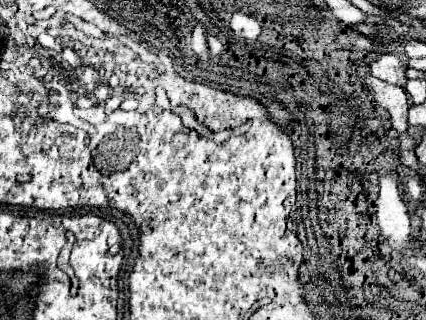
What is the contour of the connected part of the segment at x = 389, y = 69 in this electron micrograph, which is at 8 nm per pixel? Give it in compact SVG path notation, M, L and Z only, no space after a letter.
M387 53L387 55L373 59L369 63L369 69L371 69L373 77L377 77L381 81L387 81L387 83L393 83L399 87L405 87L405 83L407 83L407 77L405 77L407 67L395 53Z

